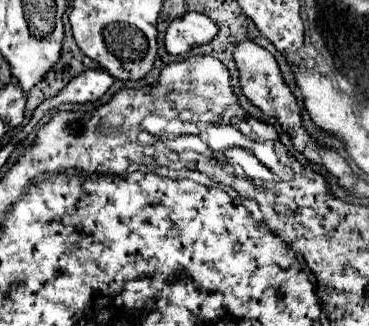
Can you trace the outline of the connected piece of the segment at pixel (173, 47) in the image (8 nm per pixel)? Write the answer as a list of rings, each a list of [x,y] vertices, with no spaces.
[[[188,12],[170,22],[164,38],[164,46],[170,54],[180,56],[194,46],[208,44],[218,34],[218,26],[200,12]]]

